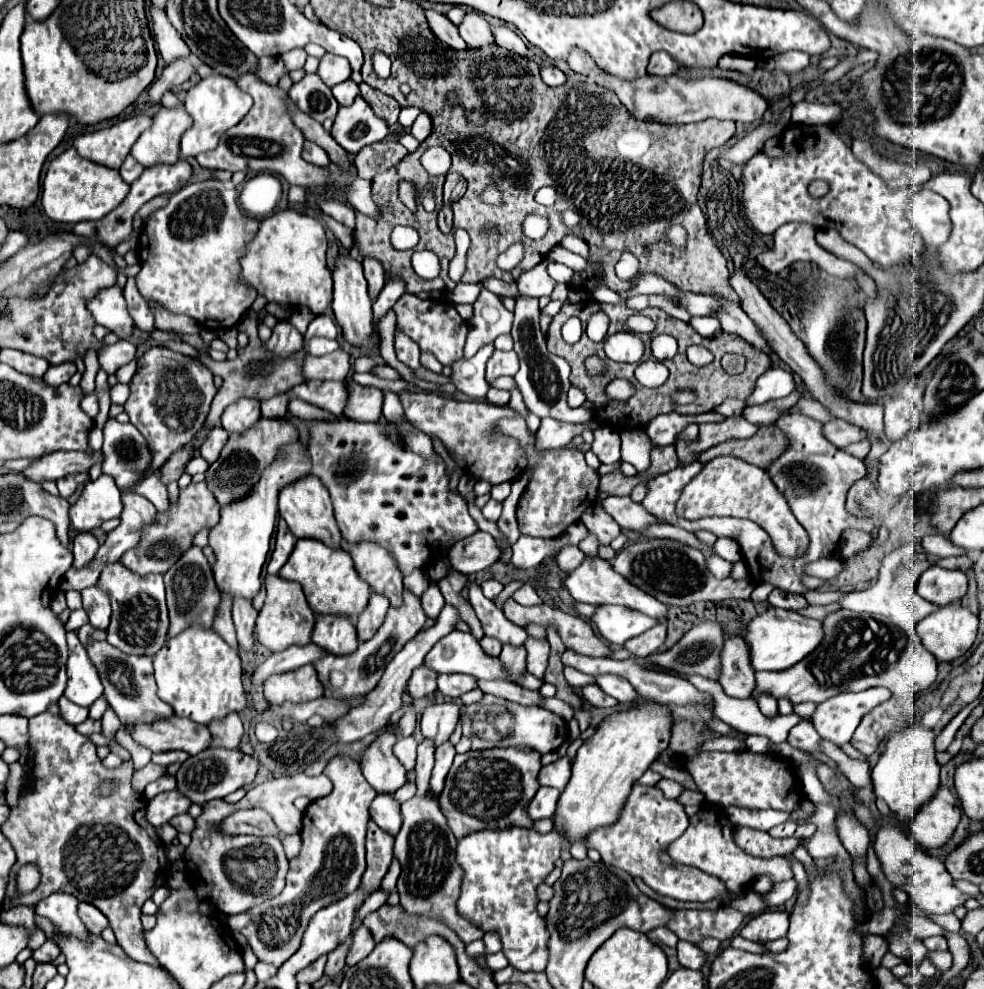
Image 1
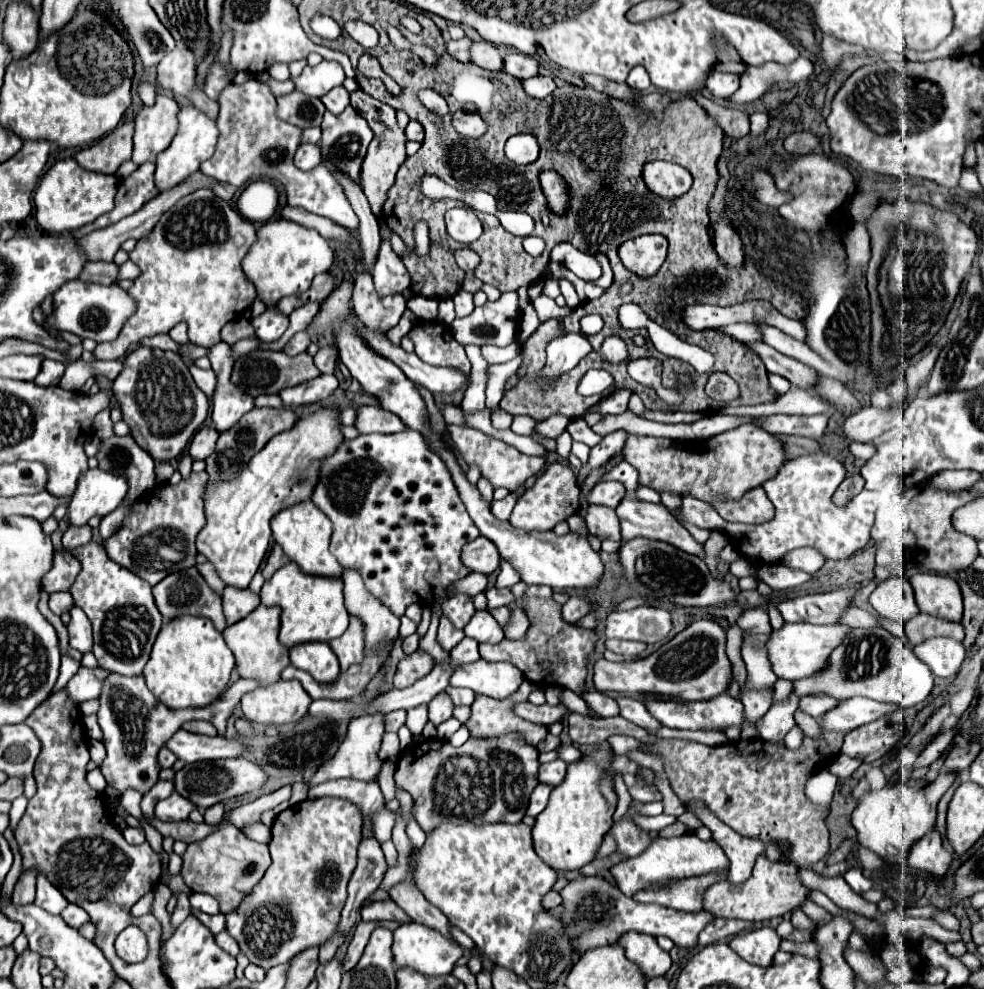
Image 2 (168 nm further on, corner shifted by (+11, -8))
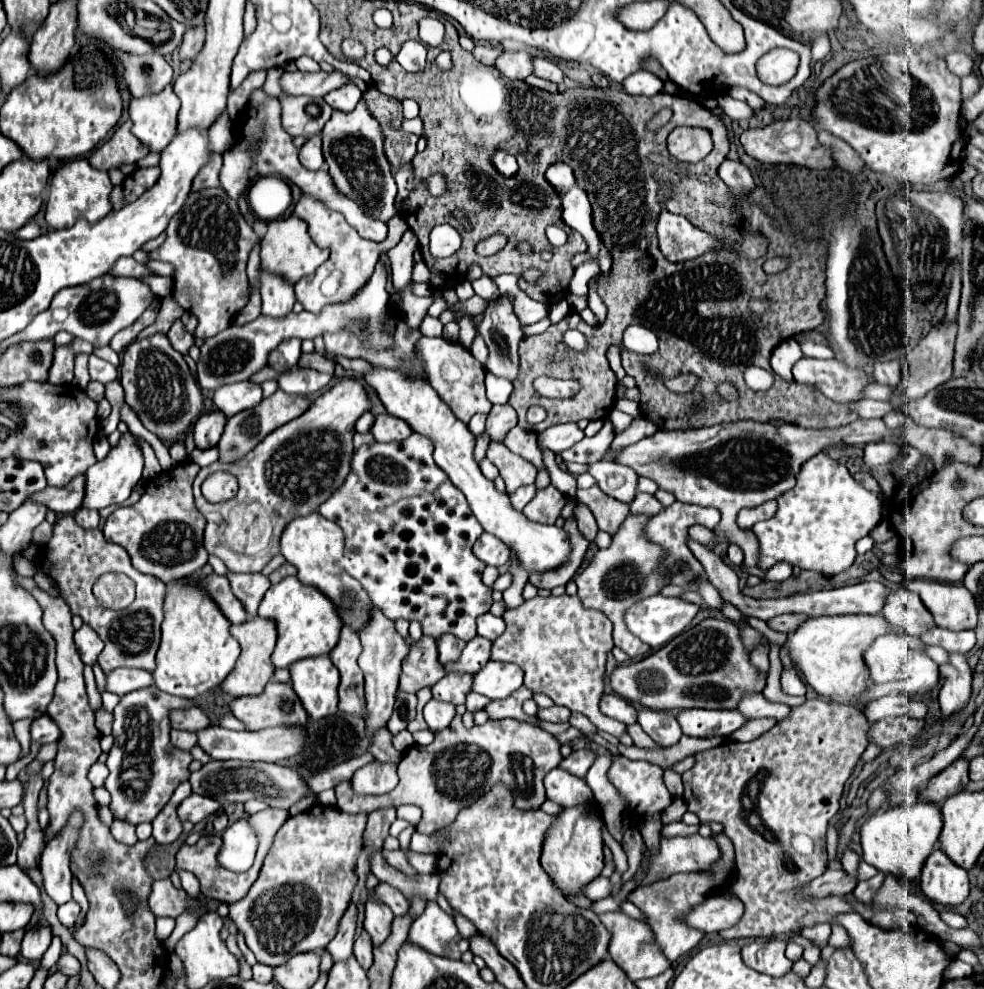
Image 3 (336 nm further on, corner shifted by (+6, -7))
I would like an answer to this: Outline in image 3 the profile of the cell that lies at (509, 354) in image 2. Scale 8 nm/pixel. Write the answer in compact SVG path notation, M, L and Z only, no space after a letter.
M480 335L474 339L474 349L470 349L470 353L472 353L480 363L484 363L484 361L488 359L488 349L486 349L486 345L484 345L484 341L482 341Z

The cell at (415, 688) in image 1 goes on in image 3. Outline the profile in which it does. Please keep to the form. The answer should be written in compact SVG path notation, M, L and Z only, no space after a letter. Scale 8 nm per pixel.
M424 635L412 645L408 657L402 661L400 691L416 693L422 687L432 687L442 677L444 673L438 661L436 641L430 635Z

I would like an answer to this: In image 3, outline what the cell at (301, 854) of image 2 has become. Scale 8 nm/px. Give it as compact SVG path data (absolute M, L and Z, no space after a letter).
M314 805L312 809L292 815L278 829L272 849L262 865L262 871L248 895L230 907L230 919L236 923L238 931L244 935L246 945L264 965L278 967L290 957L304 951L324 949L338 933L340 919L344 917L350 895L356 885L356 859L362 849L362 833L366 827L366 813L344 813L336 807Z

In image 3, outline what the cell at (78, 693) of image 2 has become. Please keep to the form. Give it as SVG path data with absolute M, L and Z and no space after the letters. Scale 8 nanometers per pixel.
M114 669L106 675L106 691L116 695L126 695L134 689L142 689L152 683L152 673L140 669Z

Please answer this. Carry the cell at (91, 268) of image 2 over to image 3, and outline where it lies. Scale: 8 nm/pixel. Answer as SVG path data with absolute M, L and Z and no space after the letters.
M120 257L112 265L112 269L108 271L108 275L112 275L112 277L136 277L136 279L140 279L140 277L150 275L150 271L144 265L136 263L132 257Z

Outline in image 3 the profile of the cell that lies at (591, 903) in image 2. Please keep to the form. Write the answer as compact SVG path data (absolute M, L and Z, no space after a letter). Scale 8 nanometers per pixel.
M708 897L706 901L698 903L694 909L690 909L682 921L692 927L698 929L702 933L714 933L714 931L722 931L728 929L730 925L734 925L734 921L738 921L738 917L742 917L742 901L740 899L728 899L728 897Z

